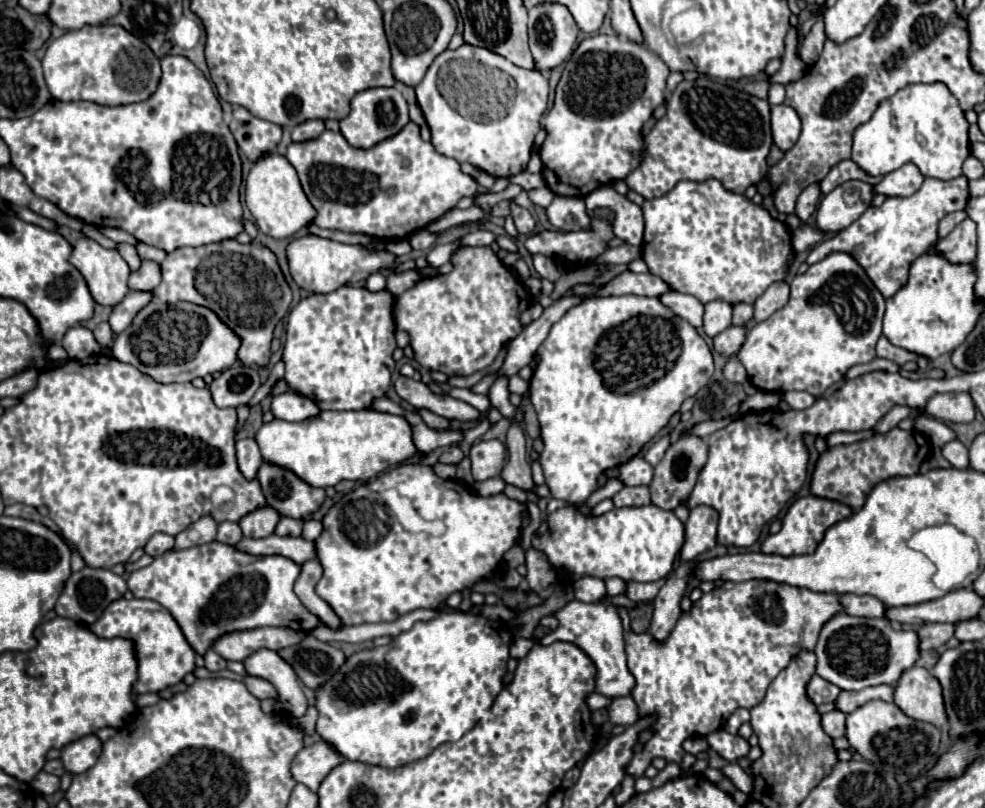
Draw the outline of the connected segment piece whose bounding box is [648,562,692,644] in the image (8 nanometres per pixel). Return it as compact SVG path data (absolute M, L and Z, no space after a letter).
M692 562L680 564L668 578L666 584L660 588L658 596L654 598L654 618L650 624L650 636L658 642L664 644L674 630L682 610L680 610L680 600L684 596L686 584L690 582L690 568Z

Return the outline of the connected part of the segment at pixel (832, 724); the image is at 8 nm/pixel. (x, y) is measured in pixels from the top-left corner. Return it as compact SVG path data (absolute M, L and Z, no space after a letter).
M832 710L822 714L822 728L826 730L826 734L830 738L840 738L846 734L846 712L840 710Z

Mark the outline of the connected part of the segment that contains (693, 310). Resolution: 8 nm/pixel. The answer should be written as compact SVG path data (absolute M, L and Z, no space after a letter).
M668 292L662 294L660 300L664 302L664 306L668 306L676 316L688 320L694 328L702 328L702 316L704 316L704 306L700 302L696 302L696 298L692 298L690 294L680 294L680 292Z

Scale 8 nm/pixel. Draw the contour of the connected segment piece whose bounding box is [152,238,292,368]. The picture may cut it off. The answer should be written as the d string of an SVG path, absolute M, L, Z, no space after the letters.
M220 240L196 248L178 248L160 264L162 282L152 292L162 302L194 302L214 310L242 338L238 358L246 366L270 364L270 342L274 326L290 308L292 292L278 268L276 256L262 244L238 244L236 240Z

